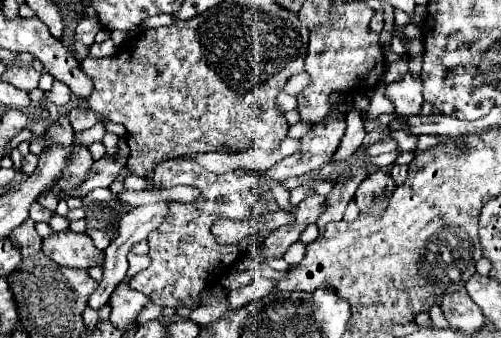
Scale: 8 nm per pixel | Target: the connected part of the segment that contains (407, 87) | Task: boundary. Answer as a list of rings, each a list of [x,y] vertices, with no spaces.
[[[407,75],[405,79],[387,85],[385,97],[393,101],[397,115],[419,115],[423,105],[421,91],[423,91],[423,81]]]

